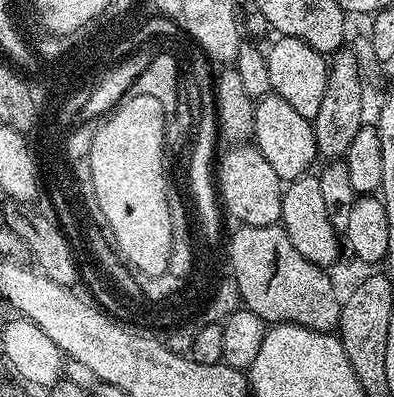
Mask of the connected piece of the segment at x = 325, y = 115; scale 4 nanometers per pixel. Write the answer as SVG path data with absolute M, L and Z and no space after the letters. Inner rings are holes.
M343 47L329 58L324 99L320 99L320 111L316 111L312 119L319 158L345 158L352 147L352 139L356 139L358 132L364 128L362 112L366 109L366 101L362 98L362 83L363 72L358 68L356 55L349 48Z

